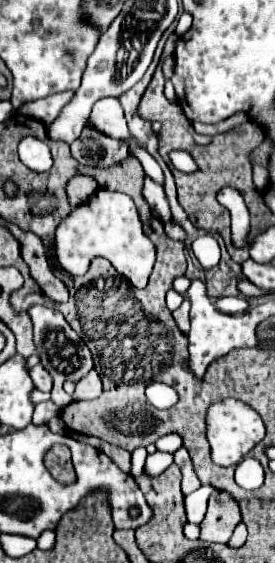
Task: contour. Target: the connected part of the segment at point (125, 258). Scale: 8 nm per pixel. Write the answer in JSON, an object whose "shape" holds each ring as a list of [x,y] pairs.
{"shape":[[[96,189],[88,197],[88,201],[74,205],[68,217],[60,221],[54,233],[54,257],[58,267],[70,275],[84,275],[94,257],[104,257],[134,287],[142,289],[148,283],[148,277],[156,259],[156,251],[152,241],[142,231],[142,223],[136,213],[134,201],[124,193]]]}

